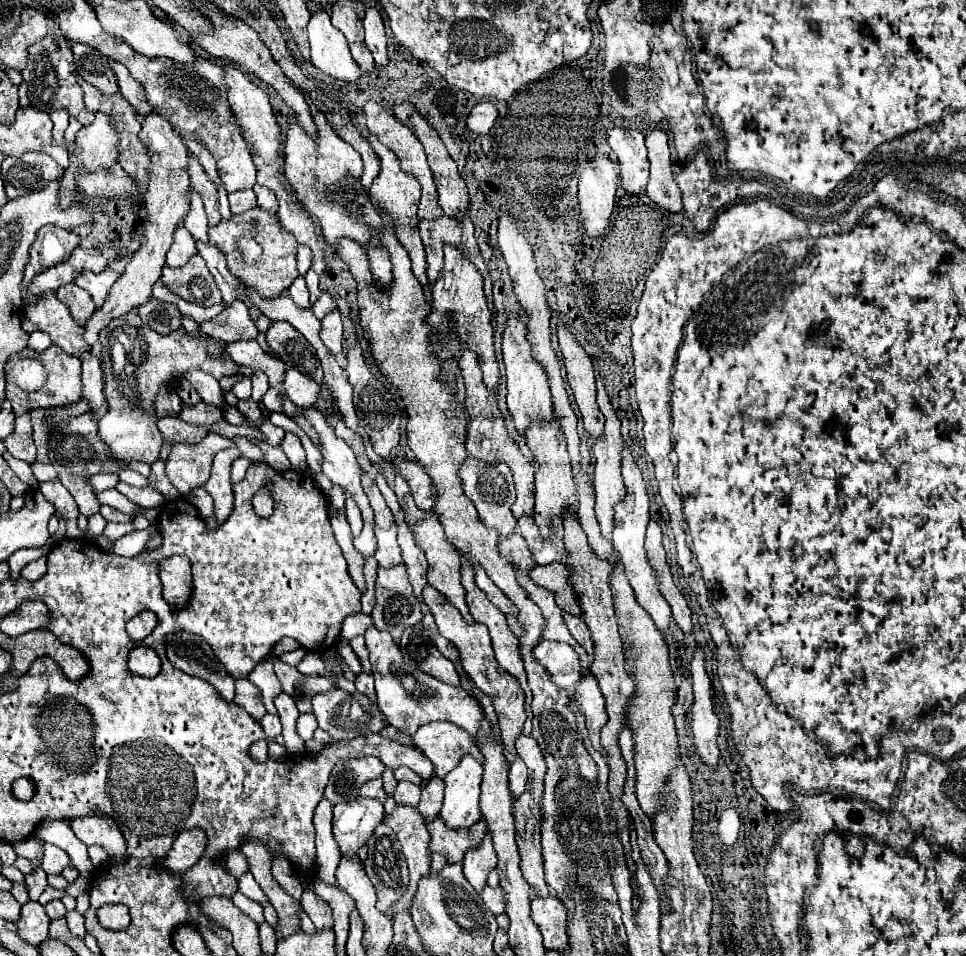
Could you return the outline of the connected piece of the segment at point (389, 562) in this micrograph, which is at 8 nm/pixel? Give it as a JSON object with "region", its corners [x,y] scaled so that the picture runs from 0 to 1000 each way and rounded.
{"region":[[[406,550],[404,554],[395,554],[389,552],[389,565],[391,565],[391,575],[389,575],[389,586],[393,590],[393,594],[406,594],[410,590],[416,590],[416,582],[414,582],[414,571],[410,567],[410,550]]]}

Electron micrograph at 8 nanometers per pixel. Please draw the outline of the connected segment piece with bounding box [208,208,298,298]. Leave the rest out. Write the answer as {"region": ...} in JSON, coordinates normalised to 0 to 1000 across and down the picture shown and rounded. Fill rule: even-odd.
{"region":[[[271,218],[255,220],[255,222],[246,224],[246,226],[240,226],[238,230],[230,230],[226,236],[217,238],[215,241],[215,249],[217,249],[219,255],[224,255],[226,259],[230,259],[234,264],[236,282],[244,291],[248,291],[253,297],[261,299],[273,312],[290,310],[308,291],[308,280],[306,280],[308,253],[306,253],[306,249],[300,243],[294,243],[288,226],[282,224],[282,222],[275,222]],[[246,249],[263,249],[271,257],[271,266],[261,278],[257,278],[251,272],[251,264],[244,257]]]}

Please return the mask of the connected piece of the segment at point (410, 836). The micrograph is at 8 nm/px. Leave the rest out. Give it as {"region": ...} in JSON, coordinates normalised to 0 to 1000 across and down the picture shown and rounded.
{"region":[[[412,843],[408,847],[408,851],[398,858],[398,862],[408,866],[408,870],[412,872],[412,879],[416,881],[418,895],[420,895],[420,902],[424,908],[424,925],[420,929],[420,935],[400,956],[406,962],[410,958],[410,954],[424,952],[433,921],[439,916],[445,916],[447,889],[445,889],[445,872],[443,872],[441,862],[431,845]]]}

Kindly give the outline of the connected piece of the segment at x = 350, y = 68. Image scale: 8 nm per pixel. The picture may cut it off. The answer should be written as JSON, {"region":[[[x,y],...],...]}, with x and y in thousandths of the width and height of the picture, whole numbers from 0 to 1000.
{"region":[[[327,10],[319,25],[319,40],[323,52],[323,67],[335,77],[354,86],[366,86],[375,79],[375,73],[366,67],[360,44],[350,29],[344,27],[337,10]]]}

